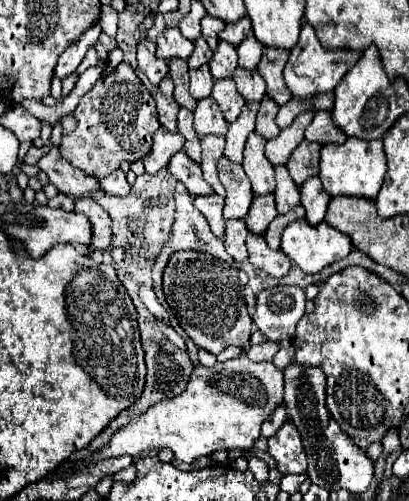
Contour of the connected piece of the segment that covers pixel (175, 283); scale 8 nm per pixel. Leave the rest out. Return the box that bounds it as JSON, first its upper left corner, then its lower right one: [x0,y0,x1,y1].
[163,250,251,354]

